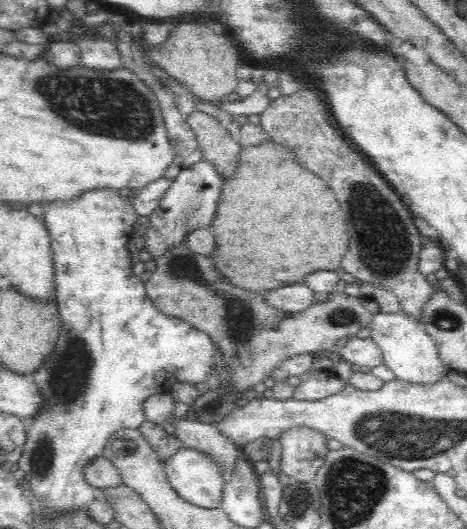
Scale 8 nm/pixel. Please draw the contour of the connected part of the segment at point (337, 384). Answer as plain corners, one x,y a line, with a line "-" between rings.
309,370
297,376
300,383
294,387
291,398
295,400
312,401
333,396
343,390
346,385
338,376
329,370

